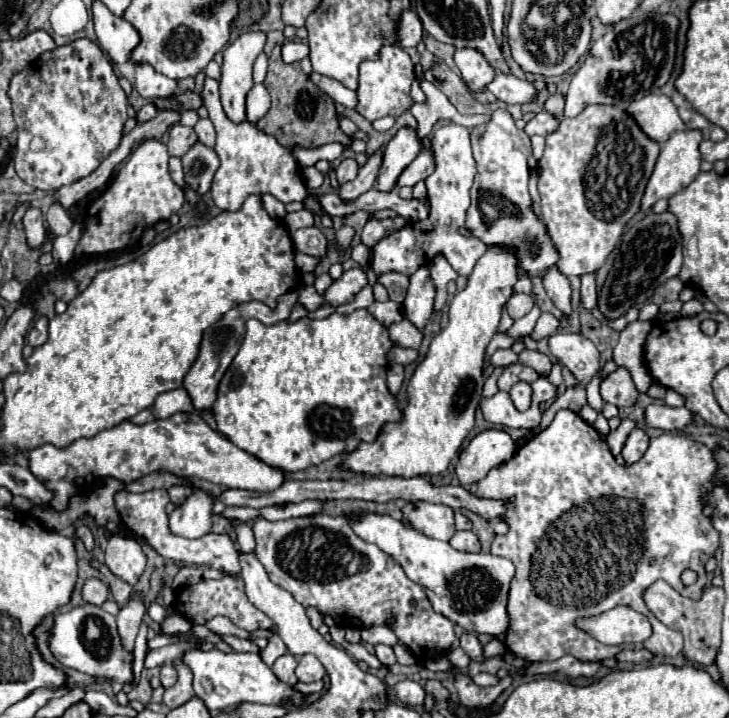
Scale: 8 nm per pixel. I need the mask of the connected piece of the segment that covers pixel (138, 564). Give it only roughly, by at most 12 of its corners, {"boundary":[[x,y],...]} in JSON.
{"boundary":[[111,535],[105,565],[135,585],[145,555],[135,539]]}

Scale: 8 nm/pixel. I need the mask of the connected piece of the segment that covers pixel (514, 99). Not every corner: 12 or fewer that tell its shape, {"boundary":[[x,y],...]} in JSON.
{"boundary":[[499,73],[487,85],[499,101],[525,105],[537,99],[529,81]]}

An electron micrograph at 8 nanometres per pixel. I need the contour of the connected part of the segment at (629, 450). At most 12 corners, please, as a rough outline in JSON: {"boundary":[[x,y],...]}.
{"boundary":[[635,427],[623,445],[623,459],[637,463],[649,447],[647,431]]}

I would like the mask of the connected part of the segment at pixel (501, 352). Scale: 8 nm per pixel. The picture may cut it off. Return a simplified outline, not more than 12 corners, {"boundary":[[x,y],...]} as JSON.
{"boundary":[[499,349],[491,355],[491,365],[511,365],[517,355],[511,349]]}

